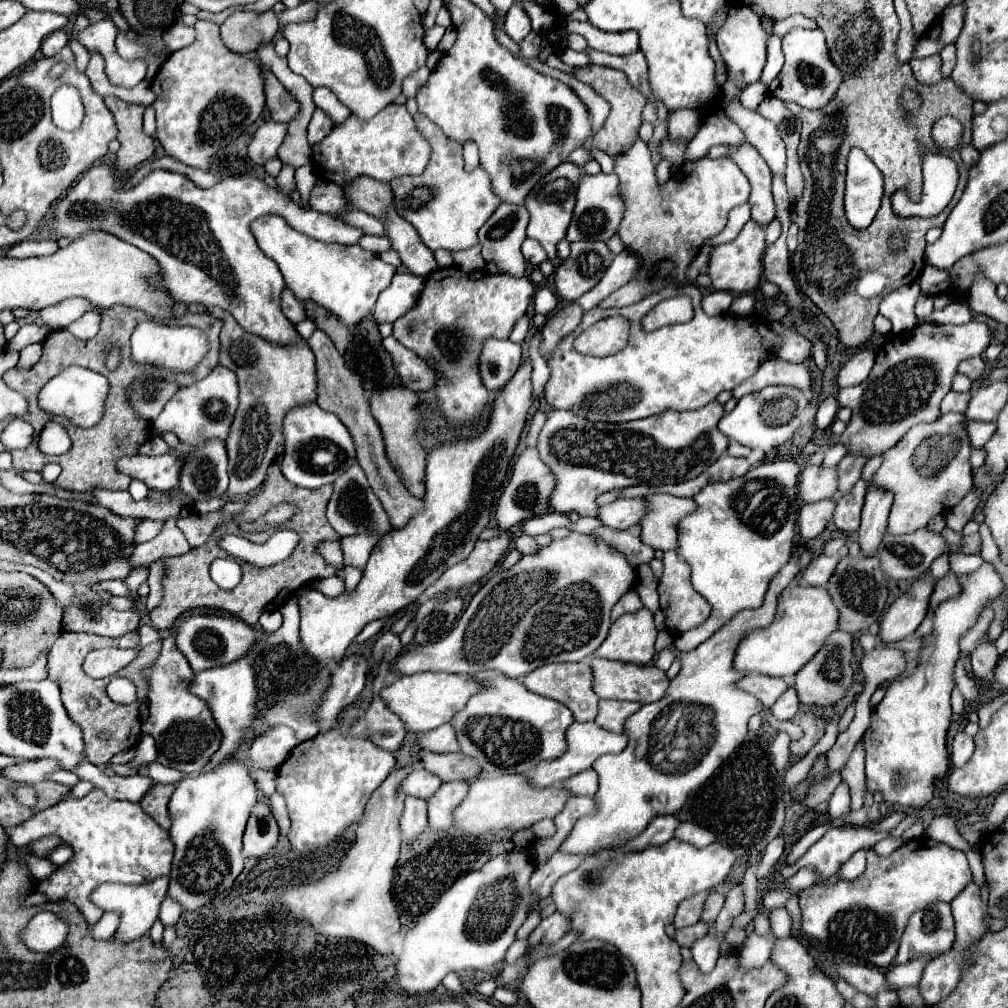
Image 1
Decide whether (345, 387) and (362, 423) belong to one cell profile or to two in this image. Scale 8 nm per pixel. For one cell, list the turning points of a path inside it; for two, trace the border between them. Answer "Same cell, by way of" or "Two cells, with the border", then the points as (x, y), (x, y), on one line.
Same cell, by way of (360, 404)

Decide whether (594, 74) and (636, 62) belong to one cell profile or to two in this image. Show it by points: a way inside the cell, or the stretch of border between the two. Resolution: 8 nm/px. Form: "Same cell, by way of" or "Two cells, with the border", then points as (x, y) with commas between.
Two cells, with the border (590, 64), (602, 65), (622, 71), (629, 78), (631, 85), (641, 91), (648, 100)

